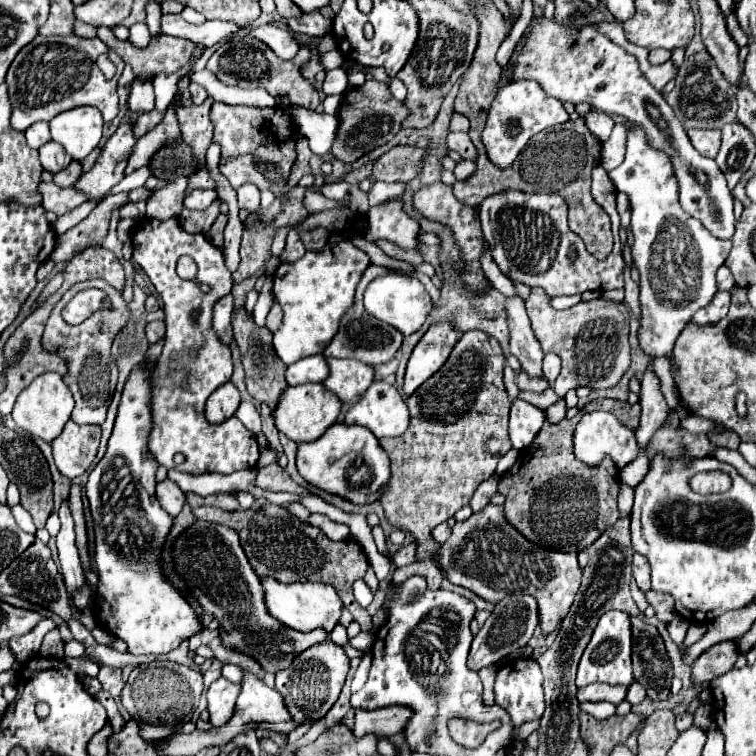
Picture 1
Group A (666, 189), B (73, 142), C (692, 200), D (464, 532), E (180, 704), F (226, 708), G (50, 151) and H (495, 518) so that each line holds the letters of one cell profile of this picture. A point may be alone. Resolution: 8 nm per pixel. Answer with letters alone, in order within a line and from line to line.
A
B
C
D H
E
F
G

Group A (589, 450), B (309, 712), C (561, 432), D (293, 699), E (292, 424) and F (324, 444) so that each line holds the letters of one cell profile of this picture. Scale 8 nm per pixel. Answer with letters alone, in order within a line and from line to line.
A
B D
C
E
F

